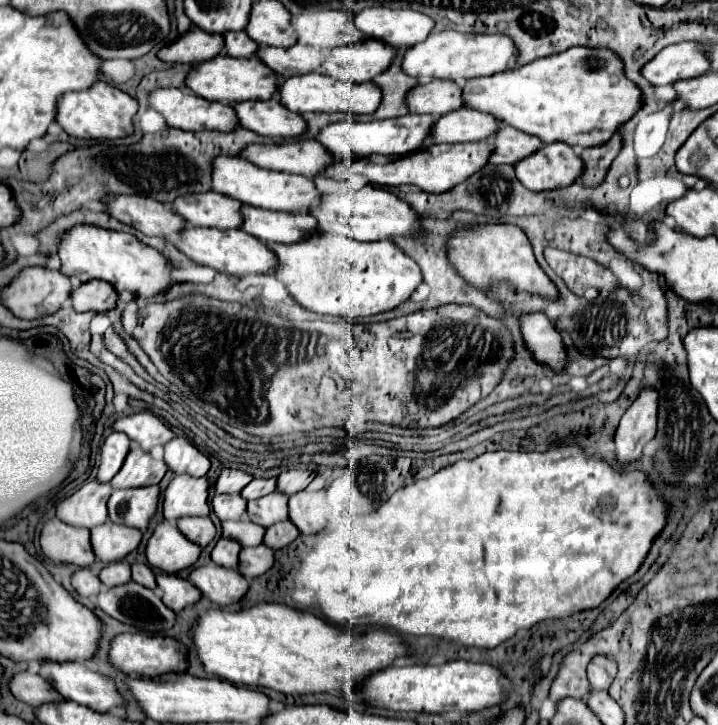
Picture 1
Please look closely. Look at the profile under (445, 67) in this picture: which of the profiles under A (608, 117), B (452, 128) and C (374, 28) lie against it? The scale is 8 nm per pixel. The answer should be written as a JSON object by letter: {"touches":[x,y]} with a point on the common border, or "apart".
{"A":{"touches":[490,75]},"B":"apart","C":{"touches":[421,41]}}

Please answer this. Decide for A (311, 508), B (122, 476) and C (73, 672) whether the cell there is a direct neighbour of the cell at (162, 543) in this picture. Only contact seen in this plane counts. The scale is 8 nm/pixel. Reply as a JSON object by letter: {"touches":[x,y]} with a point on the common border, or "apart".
{"A":"apart","B":"apart","C":"apart"}

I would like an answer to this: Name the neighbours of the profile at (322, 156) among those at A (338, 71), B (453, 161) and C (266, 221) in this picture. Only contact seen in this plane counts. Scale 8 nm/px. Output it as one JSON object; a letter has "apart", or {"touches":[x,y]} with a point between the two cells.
{"A":"apart","B":{"touches":[325,168]},"C":"apart"}

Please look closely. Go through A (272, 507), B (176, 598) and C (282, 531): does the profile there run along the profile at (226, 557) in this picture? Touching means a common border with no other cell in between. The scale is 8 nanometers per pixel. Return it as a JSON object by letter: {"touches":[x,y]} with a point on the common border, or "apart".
{"A":"apart","B":"apart","C":"apart"}

